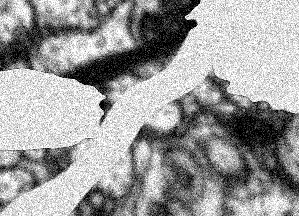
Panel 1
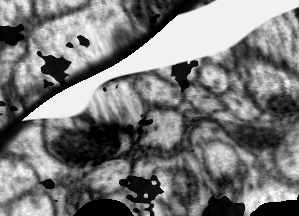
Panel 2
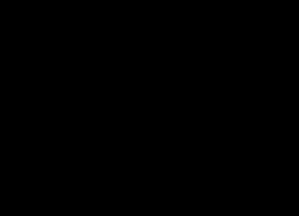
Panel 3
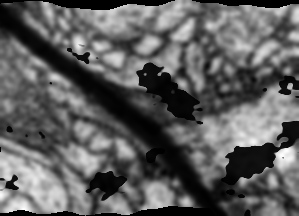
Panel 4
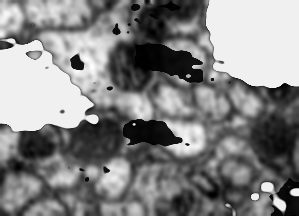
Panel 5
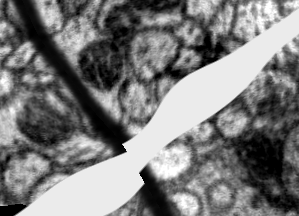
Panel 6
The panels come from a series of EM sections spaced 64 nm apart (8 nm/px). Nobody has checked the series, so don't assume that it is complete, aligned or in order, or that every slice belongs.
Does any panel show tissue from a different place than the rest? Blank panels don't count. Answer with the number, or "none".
4

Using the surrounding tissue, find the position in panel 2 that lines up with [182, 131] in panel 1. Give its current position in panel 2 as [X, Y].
[182, 141]

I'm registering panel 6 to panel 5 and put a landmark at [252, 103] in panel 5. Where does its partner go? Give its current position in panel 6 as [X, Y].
[236, 124]

